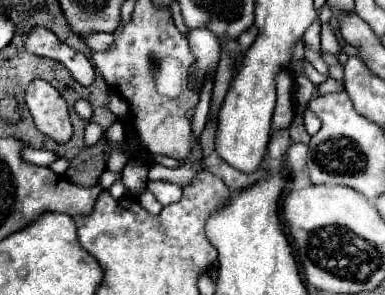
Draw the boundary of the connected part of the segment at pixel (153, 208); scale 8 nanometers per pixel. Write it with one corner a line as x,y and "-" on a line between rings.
145,190
141,196
139,196
139,204
151,214
151,216
157,216
159,212
161,212
161,204
155,200
155,196
149,192
149,190

